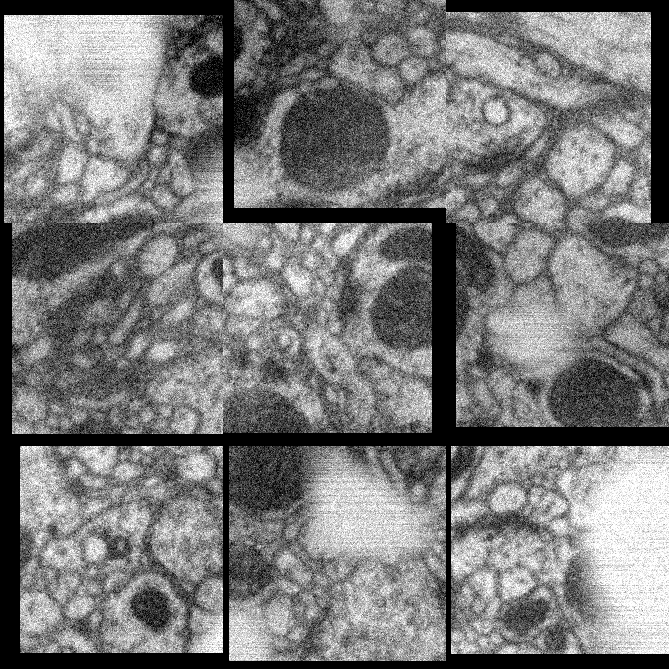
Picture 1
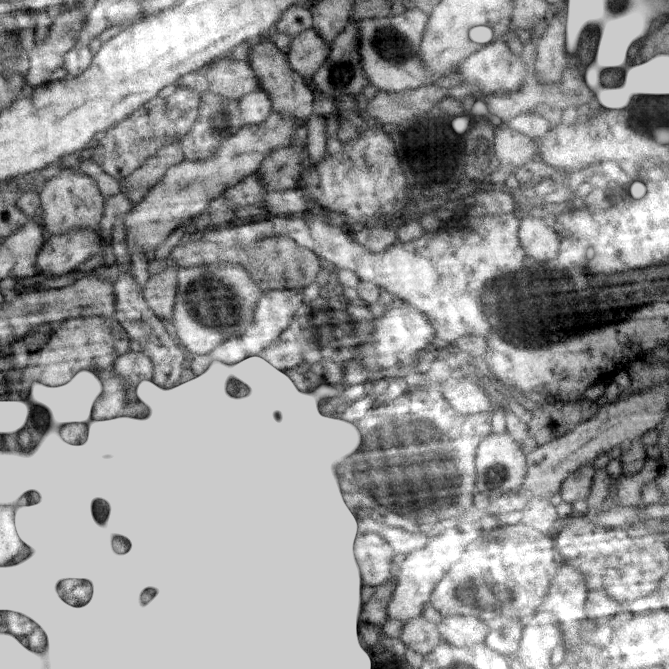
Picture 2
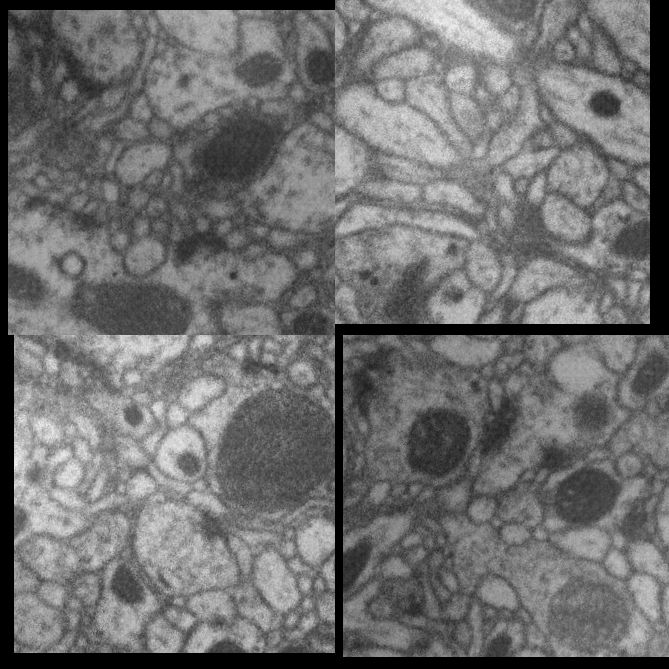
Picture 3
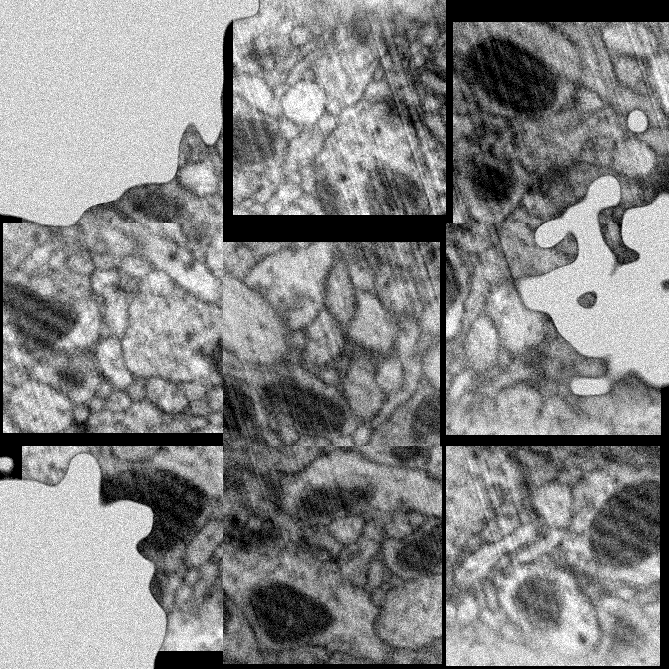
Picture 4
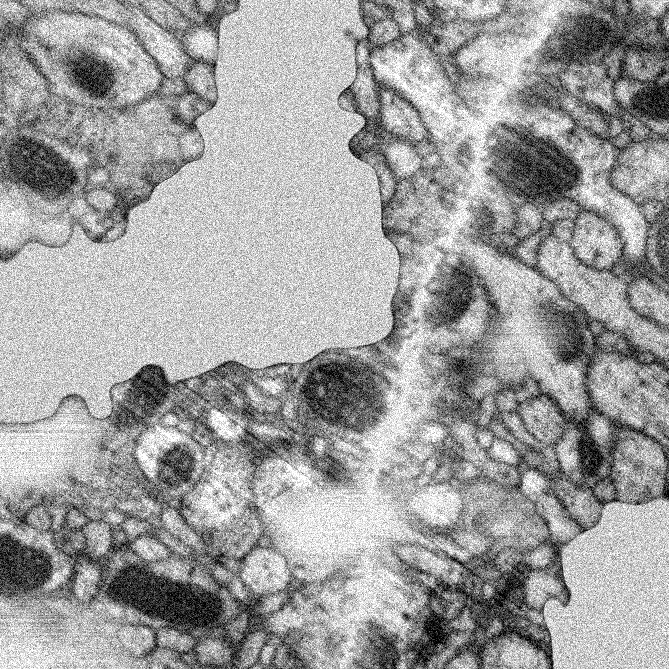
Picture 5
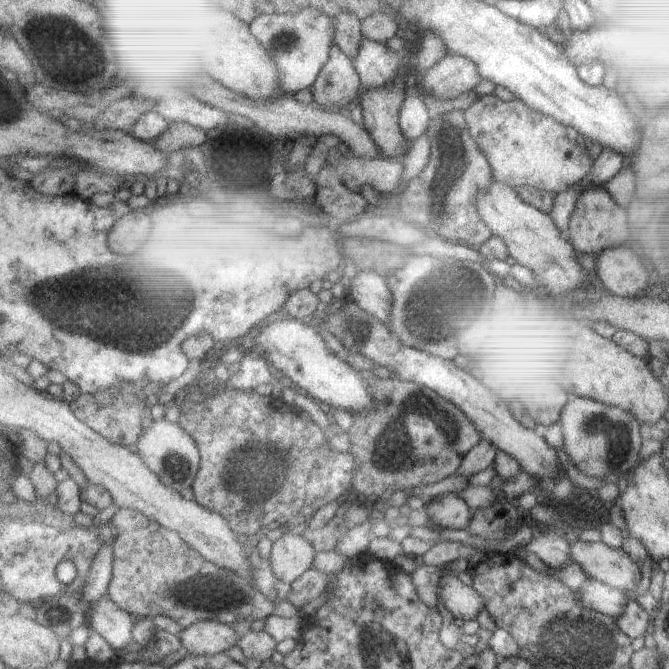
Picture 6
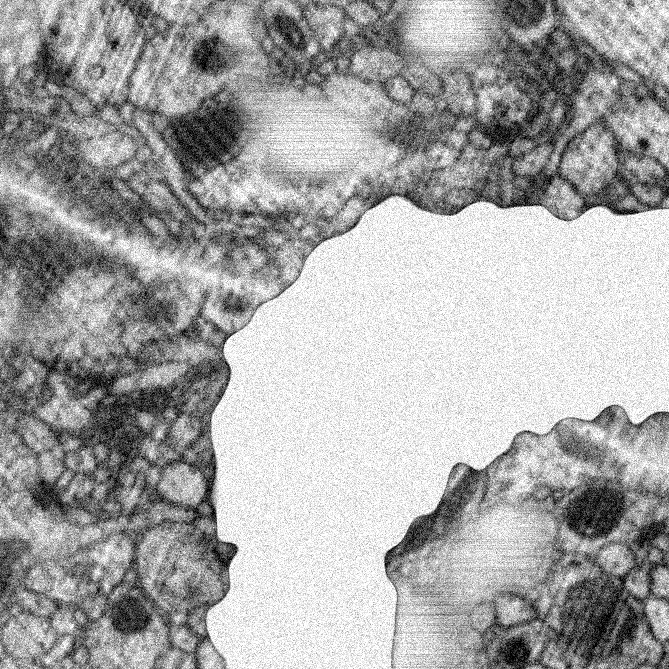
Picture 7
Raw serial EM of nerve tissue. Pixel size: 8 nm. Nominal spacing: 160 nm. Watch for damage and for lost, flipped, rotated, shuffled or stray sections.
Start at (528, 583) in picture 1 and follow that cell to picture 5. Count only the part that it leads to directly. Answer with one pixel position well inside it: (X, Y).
(452, 573)

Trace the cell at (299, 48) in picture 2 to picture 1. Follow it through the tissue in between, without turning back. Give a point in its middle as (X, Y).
(340, 7)

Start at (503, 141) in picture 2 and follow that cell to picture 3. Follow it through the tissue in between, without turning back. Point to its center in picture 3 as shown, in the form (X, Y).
(133, 164)

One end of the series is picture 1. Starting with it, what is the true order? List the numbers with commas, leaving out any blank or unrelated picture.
1, 7, 3, 2, 6, 4, 5

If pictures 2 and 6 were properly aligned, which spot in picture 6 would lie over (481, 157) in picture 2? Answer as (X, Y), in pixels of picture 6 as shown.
(187, 157)

